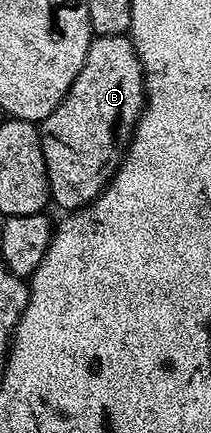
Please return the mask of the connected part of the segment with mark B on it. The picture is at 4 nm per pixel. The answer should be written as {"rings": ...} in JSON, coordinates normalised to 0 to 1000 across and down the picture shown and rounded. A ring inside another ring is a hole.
{"rings":[[[526,72],[507,85],[450,83],[398,129],[393,152],[322,201],[289,238],[190,282],[185,316],[209,349],[213,395],[232,413],[237,462],[294,487],[389,483],[498,441],[502,427],[569,386],[578,360],[616,335],[673,245],[692,240],[692,176],[611,83]]]}

